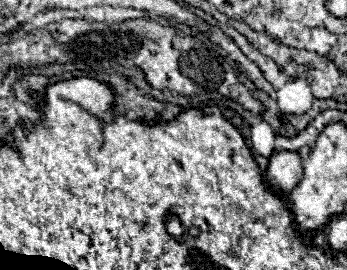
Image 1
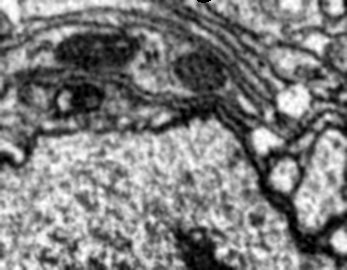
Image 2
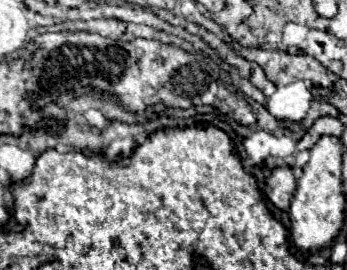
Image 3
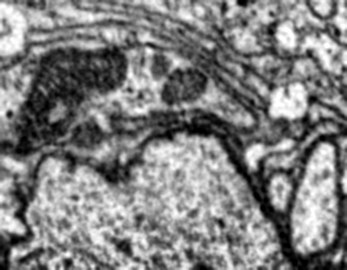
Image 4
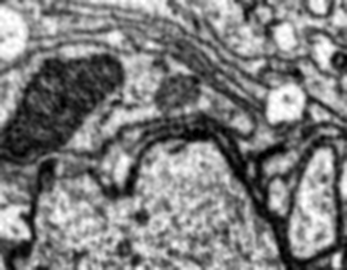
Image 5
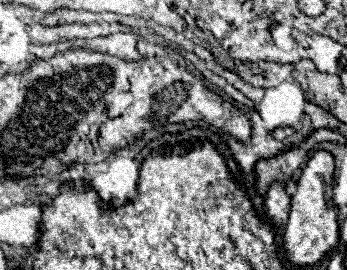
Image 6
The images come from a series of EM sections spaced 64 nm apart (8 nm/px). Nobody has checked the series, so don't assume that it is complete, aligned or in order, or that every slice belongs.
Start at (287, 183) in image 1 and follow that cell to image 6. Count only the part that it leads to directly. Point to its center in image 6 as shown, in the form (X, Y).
(277, 203)

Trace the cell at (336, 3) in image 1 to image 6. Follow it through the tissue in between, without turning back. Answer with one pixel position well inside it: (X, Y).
(313, 6)

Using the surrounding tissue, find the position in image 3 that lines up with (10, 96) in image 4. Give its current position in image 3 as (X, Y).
(10, 96)

